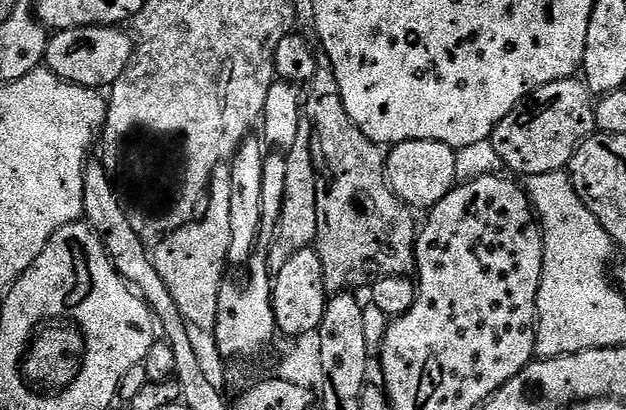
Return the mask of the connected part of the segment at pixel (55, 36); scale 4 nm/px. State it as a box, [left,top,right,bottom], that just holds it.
[45,25,133,90]

